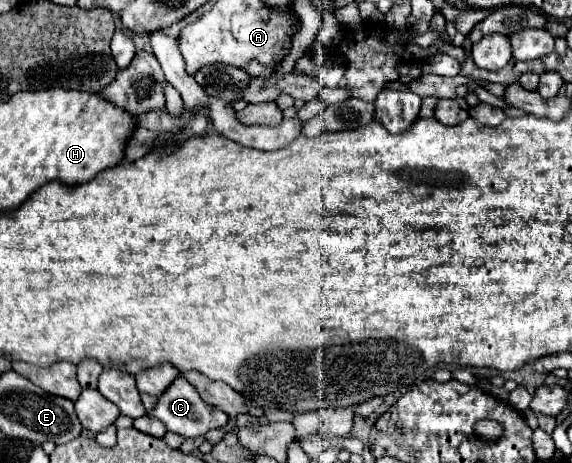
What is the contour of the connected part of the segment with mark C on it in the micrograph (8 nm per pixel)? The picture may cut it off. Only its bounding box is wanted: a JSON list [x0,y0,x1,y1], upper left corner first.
[147,376,227,438]

